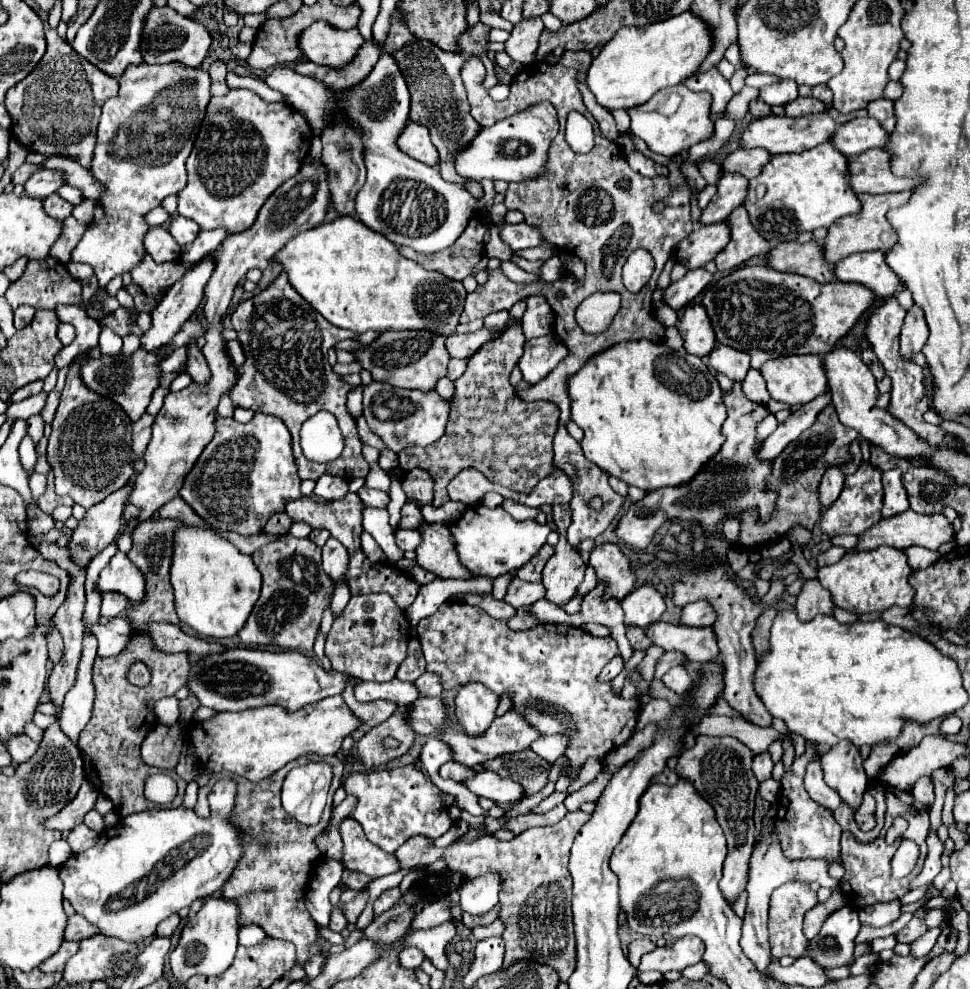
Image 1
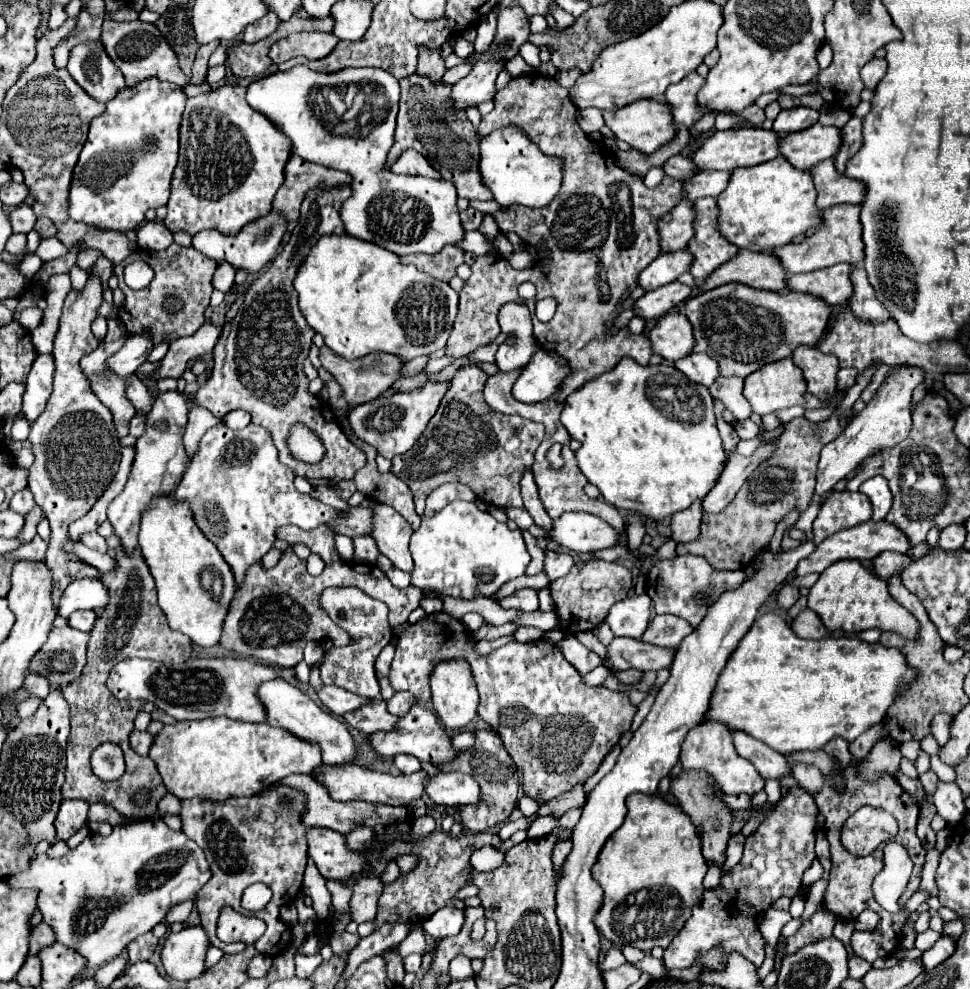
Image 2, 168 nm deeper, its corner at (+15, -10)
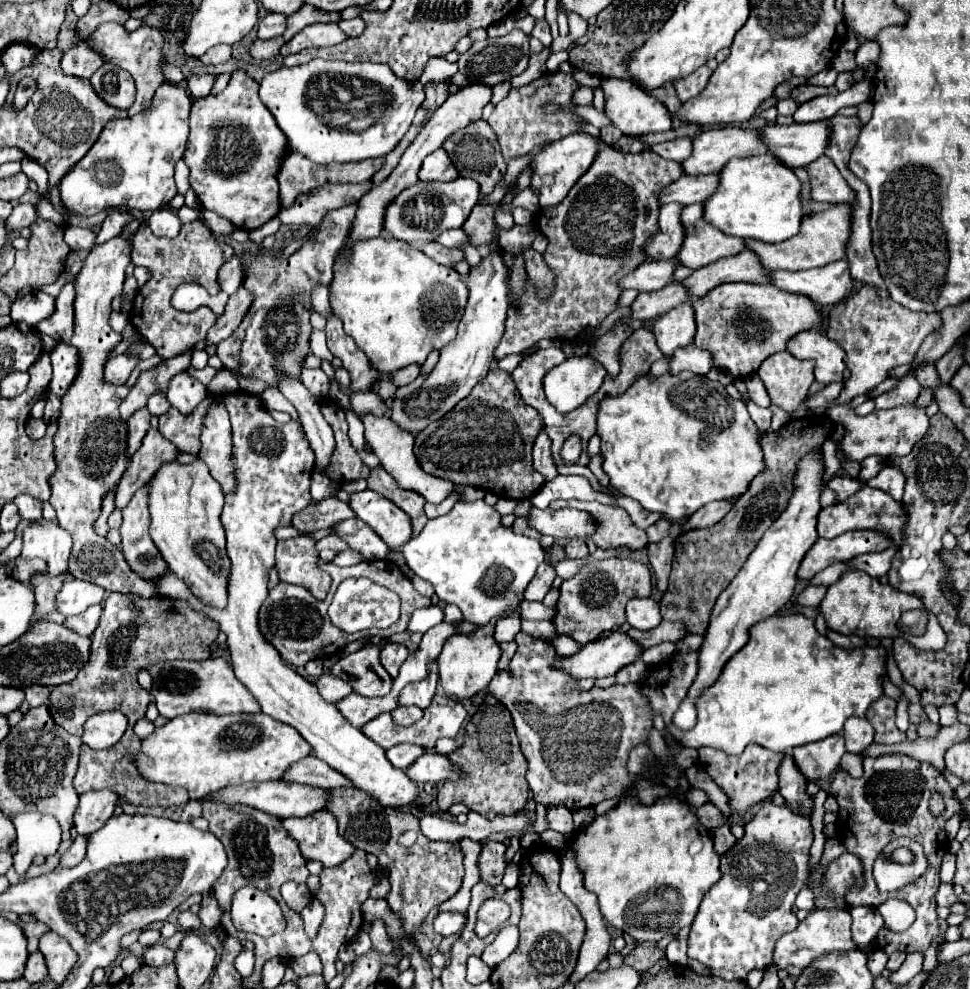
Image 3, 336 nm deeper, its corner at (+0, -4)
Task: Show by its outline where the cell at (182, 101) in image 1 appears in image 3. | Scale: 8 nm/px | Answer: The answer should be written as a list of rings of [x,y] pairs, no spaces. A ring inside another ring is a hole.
[[[161,84],[155,92],[153,104],[143,110],[141,114],[125,120],[111,120],[103,128],[97,142],[91,146],[91,150],[77,162],[59,182],[59,192],[63,204],[83,216],[93,216],[95,212],[101,212],[107,206],[123,206],[127,204],[133,210],[157,210],[161,206],[167,206],[169,200],[177,194],[177,186],[173,180],[175,174],[175,162],[183,156],[187,134],[189,134],[189,110],[191,110],[191,98],[181,86],[173,84]]]

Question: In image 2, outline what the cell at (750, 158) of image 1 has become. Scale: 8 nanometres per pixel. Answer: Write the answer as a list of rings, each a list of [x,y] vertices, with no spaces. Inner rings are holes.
[[[696,172],[692,180],[684,182],[684,198],[696,200],[702,196],[716,198],[728,186],[728,176],[732,172]]]

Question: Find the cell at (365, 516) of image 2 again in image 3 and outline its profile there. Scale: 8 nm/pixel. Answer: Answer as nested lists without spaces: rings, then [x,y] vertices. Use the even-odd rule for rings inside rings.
[[[325,498],[315,502],[315,506],[309,506],[307,510],[301,510],[295,514],[291,526],[301,532],[313,532],[321,528],[331,528],[337,522],[343,522],[347,518],[353,518],[353,510],[347,506],[347,502],[341,502],[339,498]]]

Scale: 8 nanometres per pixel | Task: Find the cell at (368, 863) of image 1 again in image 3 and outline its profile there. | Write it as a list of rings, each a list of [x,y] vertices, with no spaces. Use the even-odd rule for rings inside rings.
[[[325,810],[309,814],[307,818],[285,818],[281,822],[307,860],[317,860],[323,866],[337,866],[353,856],[355,848],[339,836],[335,816]]]

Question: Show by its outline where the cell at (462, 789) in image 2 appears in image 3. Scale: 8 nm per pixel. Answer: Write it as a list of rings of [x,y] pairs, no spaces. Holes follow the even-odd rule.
[[[435,752],[423,754],[423,758],[415,760],[405,772],[413,782],[419,782],[419,784],[425,784],[425,782],[441,784],[445,780],[457,780],[459,776],[463,776],[459,768],[447,760],[447,756],[441,756]]]

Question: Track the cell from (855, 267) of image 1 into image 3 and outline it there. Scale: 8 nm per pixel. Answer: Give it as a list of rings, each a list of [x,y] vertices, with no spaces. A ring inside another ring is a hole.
[[[847,260],[831,262],[823,268],[799,270],[799,272],[771,272],[771,284],[791,294],[801,294],[813,300],[817,306],[837,304],[853,290]]]

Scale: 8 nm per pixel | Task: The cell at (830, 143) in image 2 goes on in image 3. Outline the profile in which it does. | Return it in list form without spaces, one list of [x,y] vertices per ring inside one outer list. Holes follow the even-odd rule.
[[[823,120],[791,126],[767,124],[759,130],[759,136],[769,148],[769,154],[779,158],[785,166],[797,168],[823,156],[829,144],[829,132],[829,124]]]

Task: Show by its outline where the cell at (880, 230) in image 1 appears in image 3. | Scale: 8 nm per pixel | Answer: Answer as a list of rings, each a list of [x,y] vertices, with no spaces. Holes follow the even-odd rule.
[[[839,204],[839,206],[829,208],[825,212],[805,216],[803,222],[801,222],[799,234],[789,238],[789,240],[783,240],[779,244],[767,244],[767,242],[759,242],[759,240],[745,240],[745,246],[757,254],[761,266],[767,272],[775,272],[775,270],[795,272],[795,270],[827,266],[831,262],[837,262],[837,260],[845,258],[845,246],[847,246],[849,226],[851,226],[849,214],[851,214],[851,206],[849,204]]]

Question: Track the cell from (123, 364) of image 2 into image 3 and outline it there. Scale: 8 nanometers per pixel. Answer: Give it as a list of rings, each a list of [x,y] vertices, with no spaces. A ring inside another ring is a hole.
[[[121,354],[121,356],[117,356],[117,358],[107,360],[103,382],[115,384],[115,386],[125,384],[125,380],[129,378],[129,374],[131,374],[131,370],[135,368],[137,362],[139,362],[137,358],[129,358],[127,354]]]

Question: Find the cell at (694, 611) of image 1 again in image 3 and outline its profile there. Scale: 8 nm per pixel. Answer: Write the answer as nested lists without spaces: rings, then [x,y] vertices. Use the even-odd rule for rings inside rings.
[[[663,620],[657,628],[647,630],[647,632],[629,628],[629,630],[627,630],[627,636],[629,636],[631,640],[635,640],[641,648],[651,648],[651,646],[661,644],[661,642],[667,642],[667,640],[669,640],[669,642],[679,642],[685,634],[683,634],[683,626],[681,626],[681,624]]]

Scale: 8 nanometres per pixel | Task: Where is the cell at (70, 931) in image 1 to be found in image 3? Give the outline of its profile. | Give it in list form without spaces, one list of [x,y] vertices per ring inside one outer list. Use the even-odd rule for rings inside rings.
[[[19,920],[19,926],[21,926],[21,930],[23,930],[25,938],[27,938],[27,950],[29,950],[29,954],[37,952],[39,936],[45,934],[45,932],[49,932],[49,928],[47,928],[45,924],[33,922],[33,920],[29,920],[29,922],[21,922],[21,920]]]

